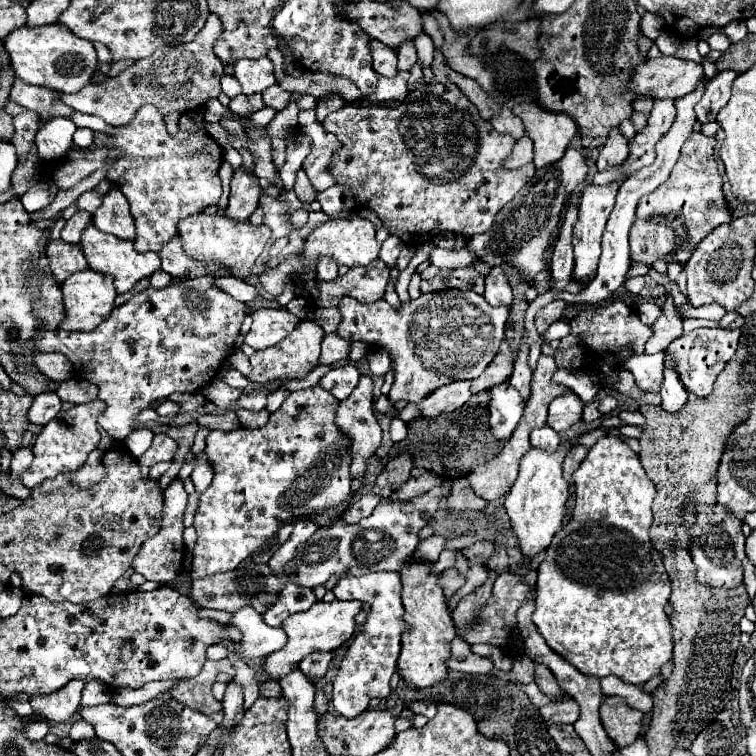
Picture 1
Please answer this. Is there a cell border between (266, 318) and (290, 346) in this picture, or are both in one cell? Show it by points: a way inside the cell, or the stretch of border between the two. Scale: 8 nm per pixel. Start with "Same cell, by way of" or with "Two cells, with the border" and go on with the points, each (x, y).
Two cells, with the border (255, 350), (274, 347), (279, 341), (290, 335), (295, 330), (295, 327), (298, 327), (300, 321)

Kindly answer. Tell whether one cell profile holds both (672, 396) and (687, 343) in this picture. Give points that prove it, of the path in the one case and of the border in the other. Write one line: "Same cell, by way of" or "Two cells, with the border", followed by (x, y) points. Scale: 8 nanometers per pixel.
Two cells, with the border (665, 357), (670, 357), (672, 358), (672, 360), (675, 360), (676, 372), (678, 372), (684, 390), (688, 391), (688, 394)

